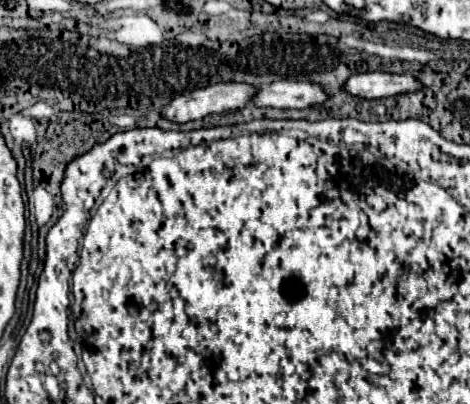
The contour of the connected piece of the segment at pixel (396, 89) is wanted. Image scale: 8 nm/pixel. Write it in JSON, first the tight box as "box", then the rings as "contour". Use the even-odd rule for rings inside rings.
{"box":[345,72,423,98],"contour":[[[367,72],[355,74],[345,82],[345,90],[363,98],[389,98],[405,92],[417,92],[423,84],[409,74],[389,74],[389,72]]]}

